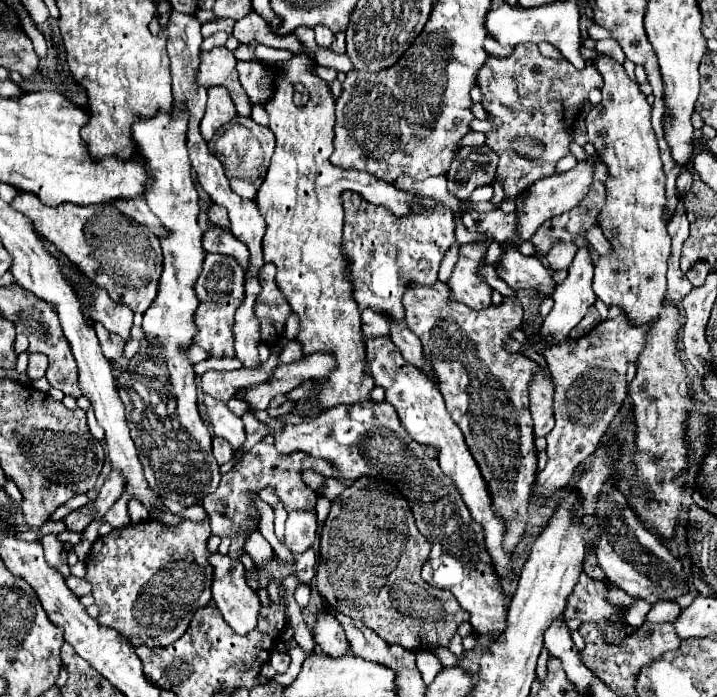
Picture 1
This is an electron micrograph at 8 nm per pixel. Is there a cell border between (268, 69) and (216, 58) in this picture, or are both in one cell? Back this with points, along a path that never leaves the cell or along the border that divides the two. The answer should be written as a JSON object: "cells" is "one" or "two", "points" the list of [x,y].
{"cells":"two","points":[[238,61],[236,68],[239,81],[241,82],[241,87],[245,90],[246,96],[249,97],[250,106],[252,106]]}

